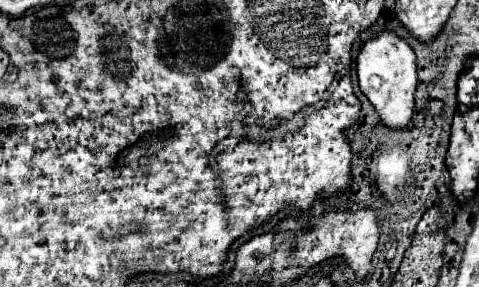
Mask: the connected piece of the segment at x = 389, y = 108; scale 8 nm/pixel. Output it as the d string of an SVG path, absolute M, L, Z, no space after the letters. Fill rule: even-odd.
M382 31L378 37L364 43L358 55L358 79L360 91L374 105L380 121L390 129L406 129L414 115L414 93L418 87L416 55L406 41L396 37L392 31Z

